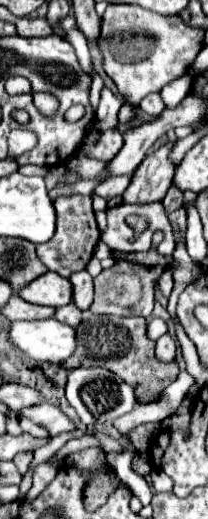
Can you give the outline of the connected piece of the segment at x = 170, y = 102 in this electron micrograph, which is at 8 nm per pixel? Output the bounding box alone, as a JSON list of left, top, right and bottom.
[160,75,192,109]

